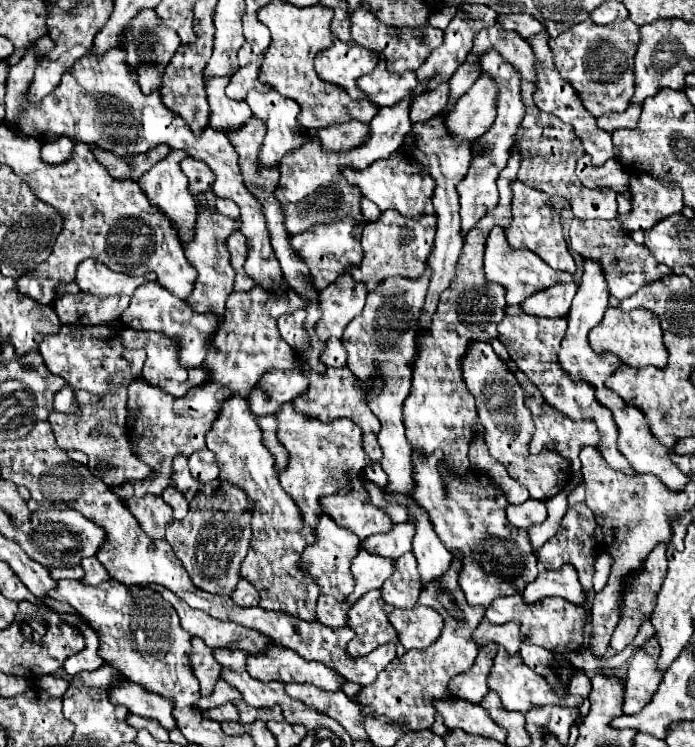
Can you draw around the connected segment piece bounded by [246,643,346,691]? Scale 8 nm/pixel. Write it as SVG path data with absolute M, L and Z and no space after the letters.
M272 643L264 653L250 655L246 669L254 679L260 679L264 683L308 683L324 691L338 691L346 683L342 677L338 677L332 669L324 667L322 663L306 661L292 649L280 647L276 643Z

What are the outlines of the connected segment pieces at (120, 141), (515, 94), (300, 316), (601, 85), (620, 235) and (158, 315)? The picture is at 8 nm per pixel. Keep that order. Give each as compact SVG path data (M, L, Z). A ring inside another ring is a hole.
M108 51L108 55L84 55L78 59L62 77L60 85L42 101L32 103L26 101L22 113L16 119L16 129L24 131L24 135L32 135L42 143L50 139L58 139L60 135L70 135L82 143L94 143L114 155L138 155L154 149L156 145L170 145L174 149L184 149L190 157L204 161L216 175L212 191L218 197L232 199L240 207L242 219L242 235L248 239L248 259L246 259L246 275L252 277L260 287L272 291L272 287L280 285L282 271L280 263L272 251L270 235L266 227L266 219L260 207L260 201L248 191L242 181L238 155L230 145L226 135L212 131L206 127L198 137L190 131L184 119L172 113L164 103L160 93L144 95L136 83L136 73L128 69L124 63L124 51Z
M488 51L488 55L480 57L480 65L482 65L482 71L490 73L494 77L494 81L498 83L498 89L500 89L500 95L498 95L498 101L496 101L498 115L496 115L496 121L492 123L492 127L480 137L480 141L486 145L484 153L482 155L474 153L470 171L458 187L460 217L462 217L462 229L460 231L462 231L462 235L466 235L492 207L496 207L496 201L498 201L496 179L498 179L498 173L506 167L506 161L510 157L510 149L514 145L514 135L518 131L520 119L524 117L524 103L520 99L520 73L498 51Z
M300 309L300 311L292 311L292 313L288 313L288 315L282 315L282 317L278 319L280 335L282 335L282 337L286 339L286 343L288 343L290 347L294 347L296 351L298 351L298 349L306 349L306 345L308 345L308 343L304 343L304 341L308 341L308 339L306 339L306 333L304 333L304 329L302 329L304 317L306 317L306 311Z
M590 19L570 27L556 39L550 39L554 63L564 79L578 91L584 107L600 117L604 113L620 113L628 109L634 91L634 55L640 43L640 29L630 19L596 27Z
M574 219L570 225L570 247L592 261L598 261L604 269L604 277L608 283L610 293L616 299L626 299L630 295L634 295L642 285L648 285L652 281L660 281L664 277L672 275L672 269L660 265L654 255L648 251L646 245L638 245L634 243L634 239L630 237L628 231L624 231L618 225L618 219L612 221L604 221L604 219Z
M144 283L136 289L136 295L132 295L130 307L122 313L122 323L126 323L130 329L152 329L166 337L178 339L180 343L180 363L186 367L198 367L204 363L204 357L208 353L208 339L218 331L220 319L214 313L194 313L186 301L178 299L158 283Z

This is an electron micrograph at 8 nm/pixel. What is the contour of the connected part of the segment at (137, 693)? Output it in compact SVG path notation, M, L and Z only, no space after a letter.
M122 679L112 685L110 701L116 705L128 707L130 713L134 713L134 715L160 721L160 725L168 731L176 727L176 719L172 715L174 703L168 697L156 695L156 693L144 689L142 685L128 681L128 679Z

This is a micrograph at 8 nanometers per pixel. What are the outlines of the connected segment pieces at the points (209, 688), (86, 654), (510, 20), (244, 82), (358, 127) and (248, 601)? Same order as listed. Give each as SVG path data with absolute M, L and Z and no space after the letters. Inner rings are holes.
M192 637L190 663L192 663L194 675L200 681L200 693L210 695L214 691L216 681L220 679L220 663L216 663L212 649L208 649L208 645L202 639Z
M62 615L62 619L68 619L72 625L78 625L86 637L86 645L88 645L88 651L82 651L80 655L68 659L68 663L64 663L64 669L68 675L78 675L82 671L96 671L100 665L102 665L102 659L98 657L96 653L96 633L90 629L90 627L84 627L80 623L76 623L76 619L72 619L70 615Z
M500 15L498 23L504 25L504 29L516 31L516 33L522 35L524 39L546 31L546 27L544 27L540 21L536 21L532 15Z
M250 63L250 65L244 65L240 67L234 75L232 75L232 83L230 87L226 87L226 95L230 95L232 99L244 99L244 95L250 91L250 89L256 89L256 91L270 91L272 87L264 85L264 83L258 83L258 69L260 65L256 63Z
M360 121L330 125L316 133L324 151L350 151L352 147L358 147L360 143L364 143L368 135L370 135L368 123L360 123Z
M240 579L236 591L232 593L232 601L236 605L244 605L244 607L252 607L258 605L258 591L254 585L250 585L246 579Z

